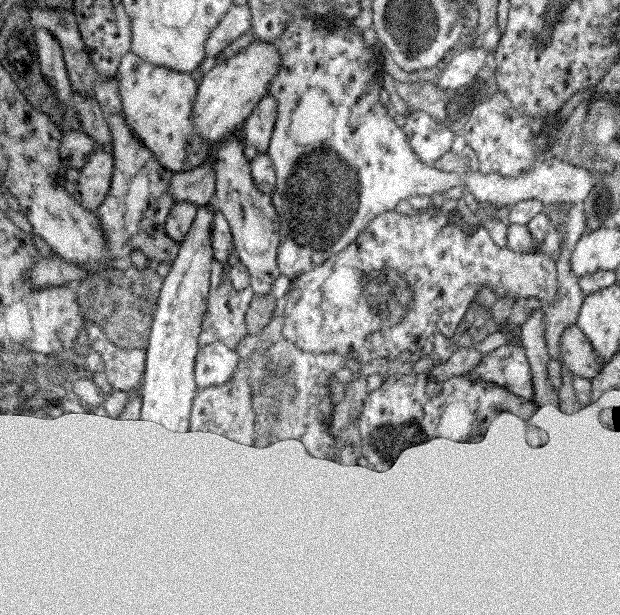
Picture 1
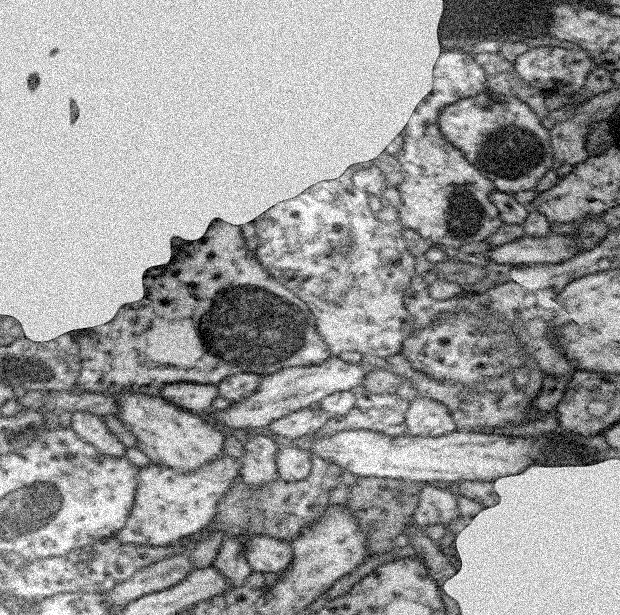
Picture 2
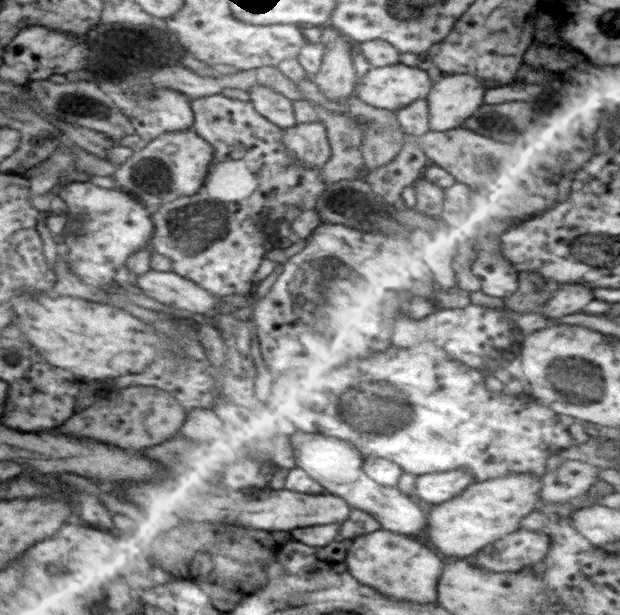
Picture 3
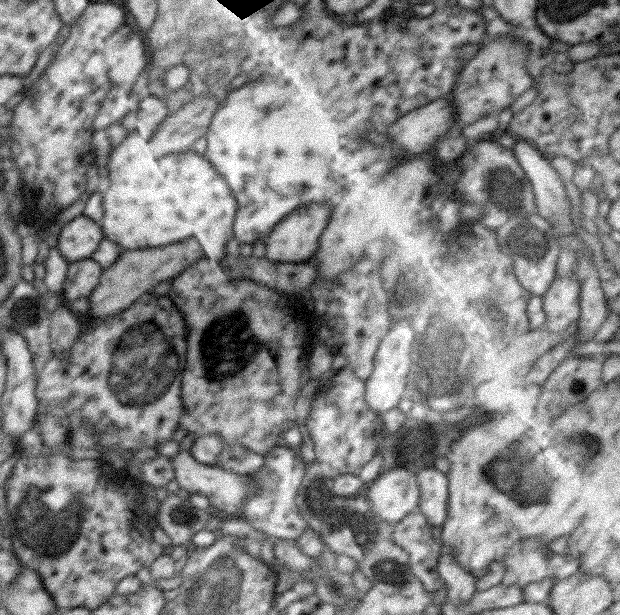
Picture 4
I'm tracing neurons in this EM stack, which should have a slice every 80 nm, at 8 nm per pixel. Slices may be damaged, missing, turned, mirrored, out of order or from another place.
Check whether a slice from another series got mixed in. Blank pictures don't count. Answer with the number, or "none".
4

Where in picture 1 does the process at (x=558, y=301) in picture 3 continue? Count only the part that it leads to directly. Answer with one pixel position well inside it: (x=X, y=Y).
(x=459, y=72)

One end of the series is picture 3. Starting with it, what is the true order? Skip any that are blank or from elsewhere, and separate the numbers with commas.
3, 1, 2

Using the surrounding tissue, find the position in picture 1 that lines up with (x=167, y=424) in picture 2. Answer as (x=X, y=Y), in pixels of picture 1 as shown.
(x=232, y=102)

